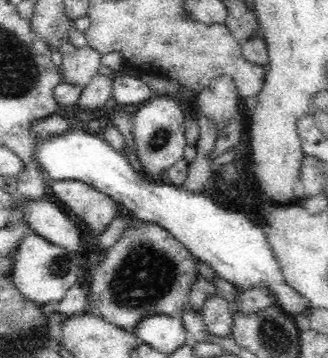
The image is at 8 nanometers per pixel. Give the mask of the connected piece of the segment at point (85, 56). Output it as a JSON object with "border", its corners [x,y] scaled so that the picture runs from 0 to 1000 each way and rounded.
{"border":[[[207,115],[183,126],[183,148],[189,148],[189,176],[195,176],[183,209],[195,232],[244,243],[256,254],[268,232],[299,209],[299,193],[311,187],[305,182],[311,154],[274,126],[262,137],[238,137]]]}

